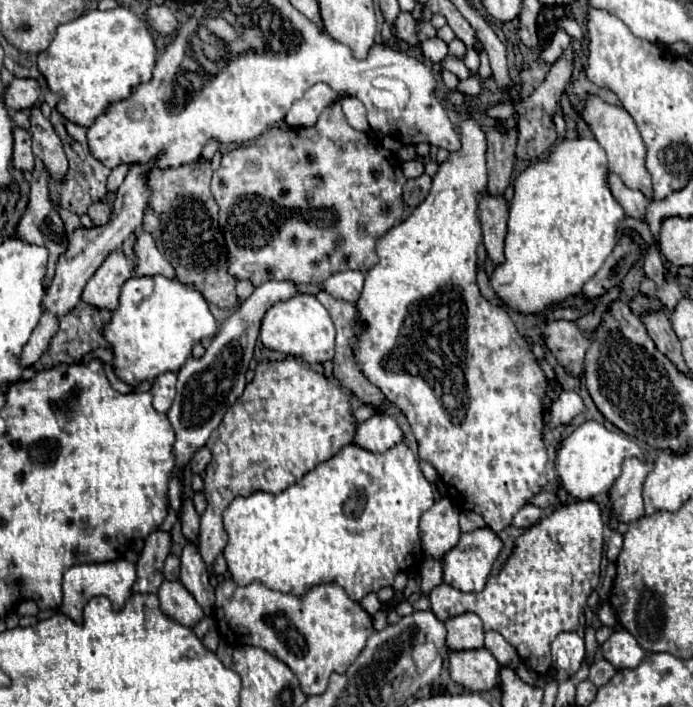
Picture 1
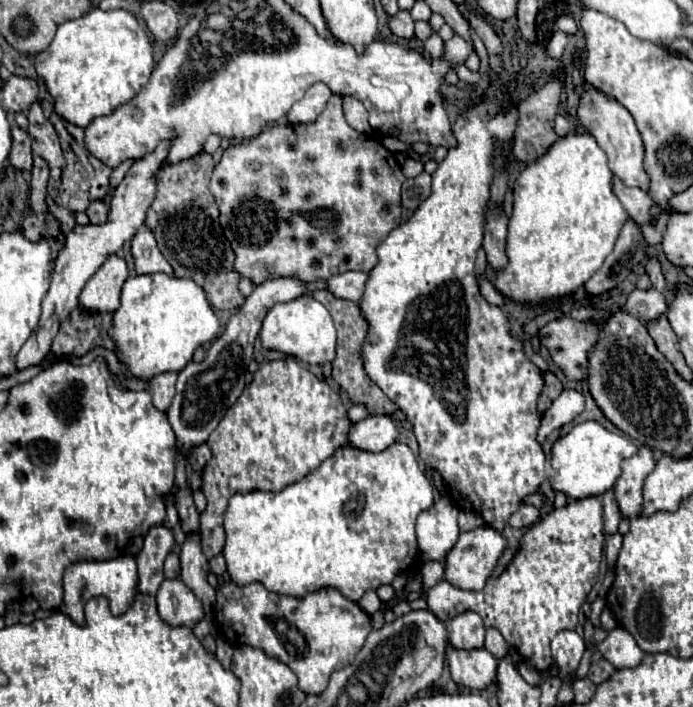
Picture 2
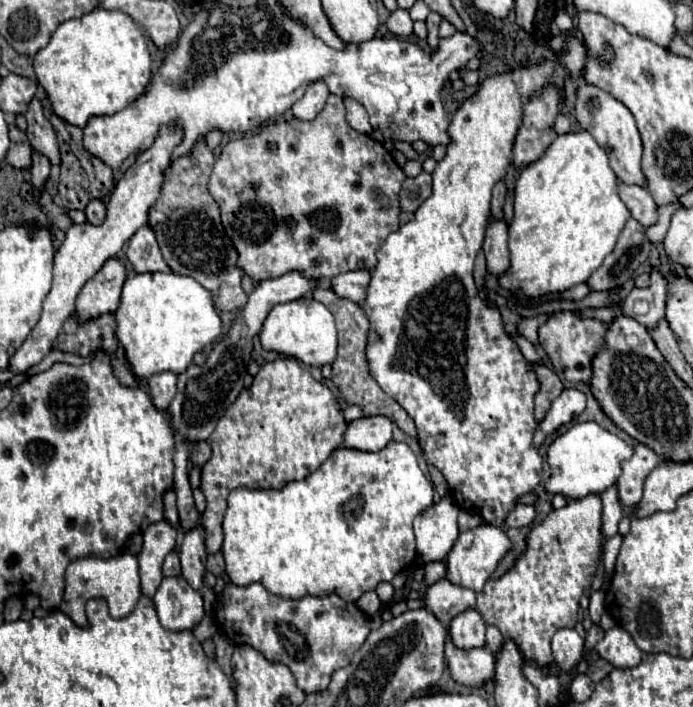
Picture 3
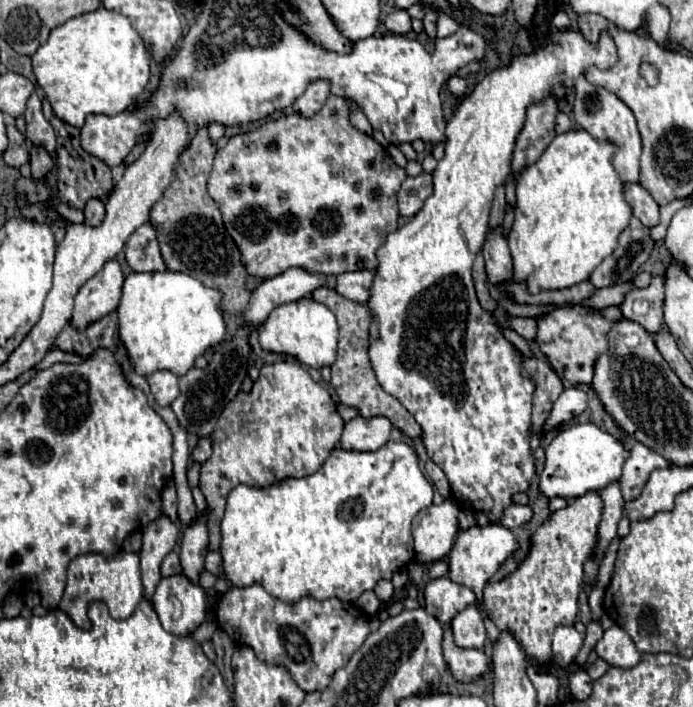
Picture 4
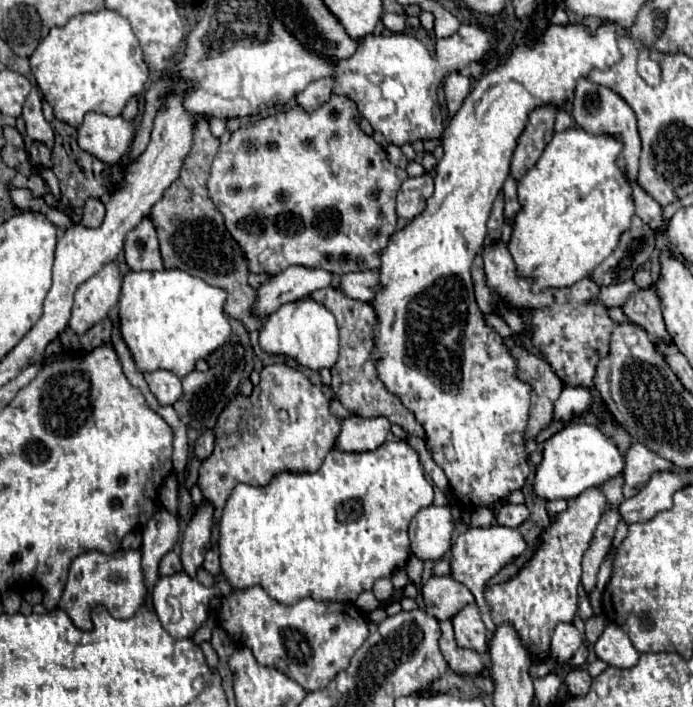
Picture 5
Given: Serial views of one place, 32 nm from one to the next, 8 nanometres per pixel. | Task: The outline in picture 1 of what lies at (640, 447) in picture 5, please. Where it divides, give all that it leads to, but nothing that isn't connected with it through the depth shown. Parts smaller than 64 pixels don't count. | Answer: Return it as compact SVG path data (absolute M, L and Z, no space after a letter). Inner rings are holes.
M644 450L644 462L640 458L628 458L622 466L624 470L608 494L612 496L612 504L616 504L616 516L620 516L620 522L632 522L644 516L642 484L654 466L654 458Z

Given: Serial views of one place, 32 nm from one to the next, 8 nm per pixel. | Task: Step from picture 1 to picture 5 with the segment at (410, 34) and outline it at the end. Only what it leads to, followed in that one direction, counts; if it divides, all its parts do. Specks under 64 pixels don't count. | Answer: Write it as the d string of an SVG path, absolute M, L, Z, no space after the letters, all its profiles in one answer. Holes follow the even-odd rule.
M384 14L382 16L382 24L390 32L404 32L404 28L406 28L406 20L404 20L402 14Z

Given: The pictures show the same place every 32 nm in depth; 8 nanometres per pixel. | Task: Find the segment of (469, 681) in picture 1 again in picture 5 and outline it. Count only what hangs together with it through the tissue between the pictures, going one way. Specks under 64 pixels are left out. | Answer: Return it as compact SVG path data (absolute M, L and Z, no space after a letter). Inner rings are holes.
M442 620L440 622L440 650L448 662L448 666L458 672L458 674L478 674L484 668L484 660L478 652L460 648L454 640L454 630L452 630L452 622Z

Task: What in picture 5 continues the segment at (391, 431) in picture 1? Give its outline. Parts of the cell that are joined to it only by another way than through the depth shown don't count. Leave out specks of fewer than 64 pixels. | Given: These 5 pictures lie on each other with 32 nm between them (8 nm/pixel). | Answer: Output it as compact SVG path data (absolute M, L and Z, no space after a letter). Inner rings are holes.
M350 416L340 420L340 434L336 438L338 450L344 452L366 452L376 450L386 436L390 434L390 422L382 416L378 418L360 418Z

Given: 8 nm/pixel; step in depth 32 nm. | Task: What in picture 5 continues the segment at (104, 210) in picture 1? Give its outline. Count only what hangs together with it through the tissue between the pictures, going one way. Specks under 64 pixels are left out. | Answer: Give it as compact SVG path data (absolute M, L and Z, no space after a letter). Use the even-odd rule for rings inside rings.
M88 198L82 210L82 220L80 224L86 228L98 228L104 220L104 204L98 198Z

